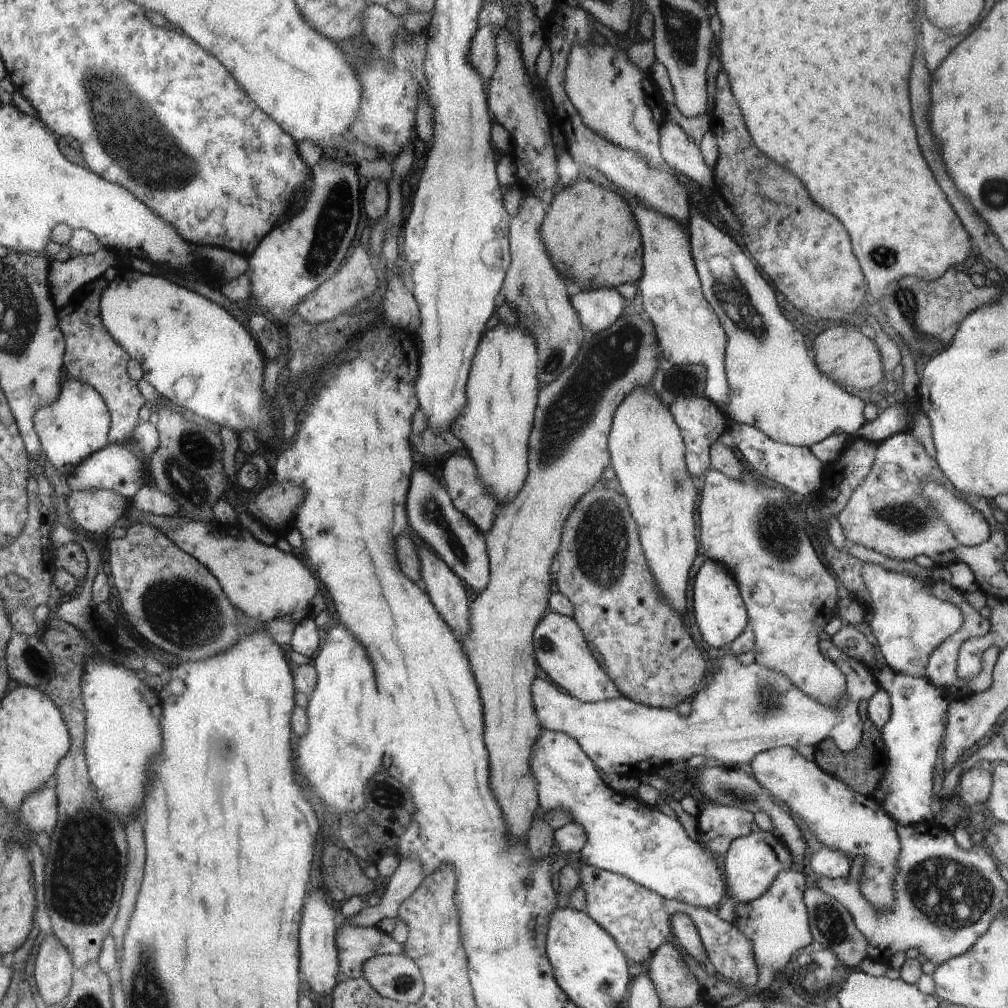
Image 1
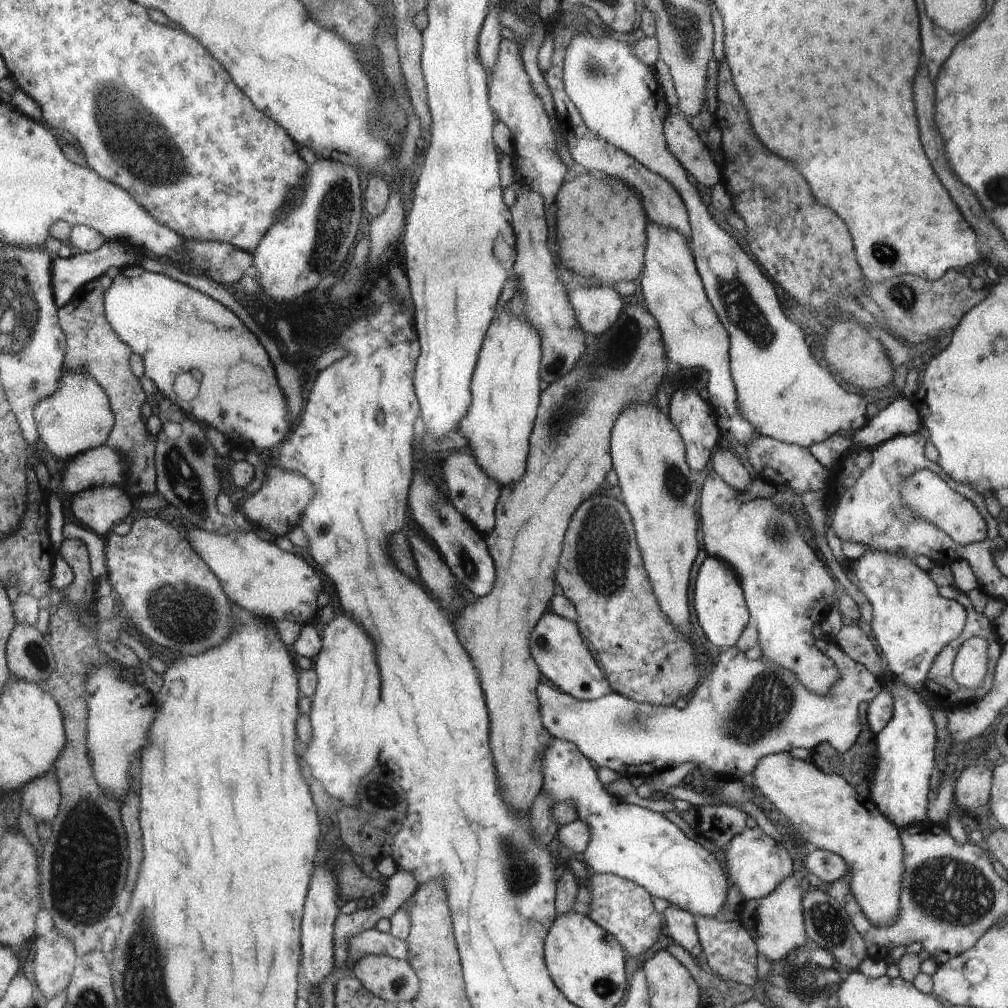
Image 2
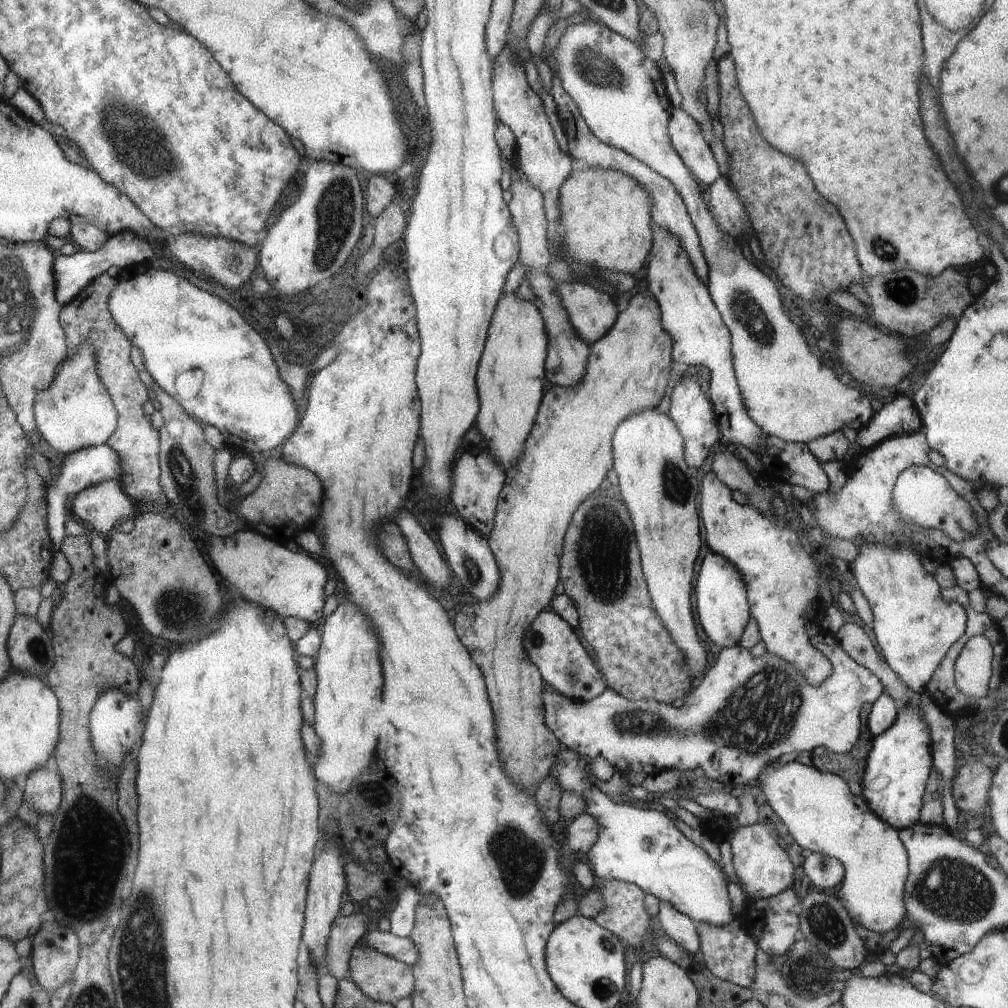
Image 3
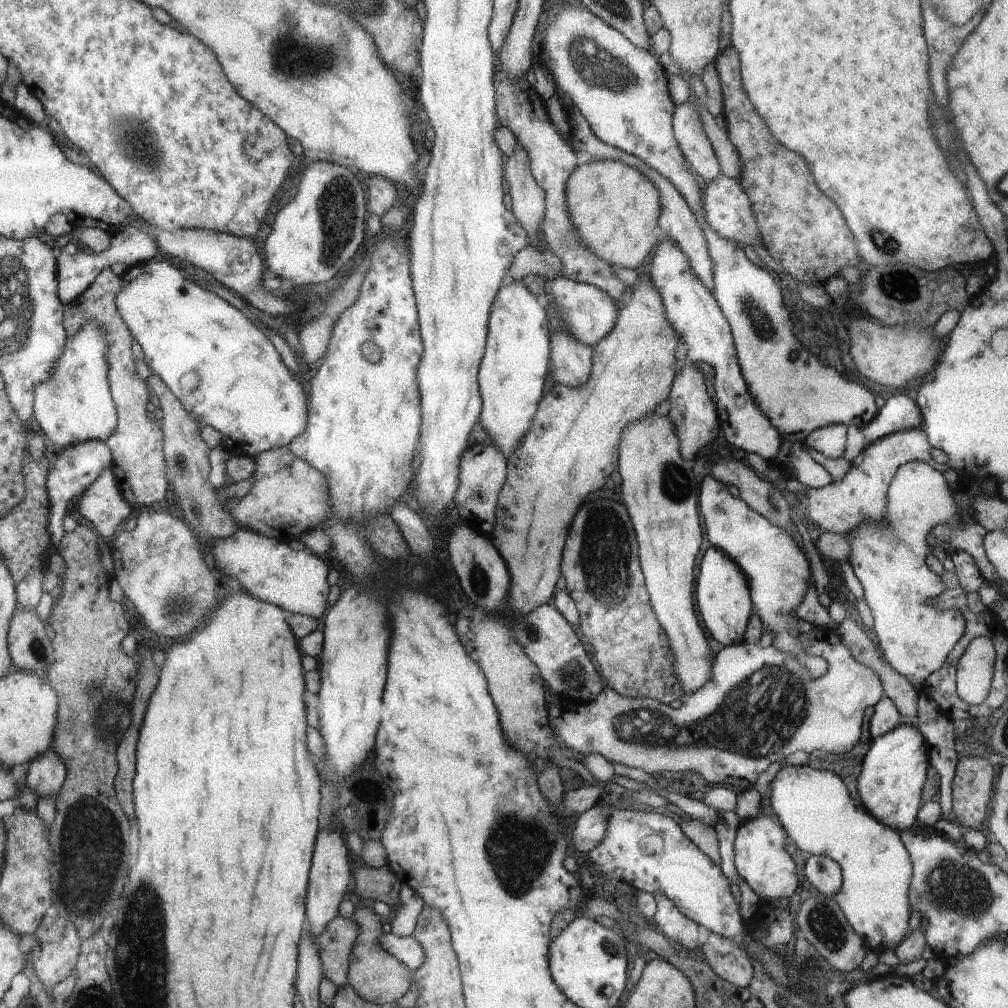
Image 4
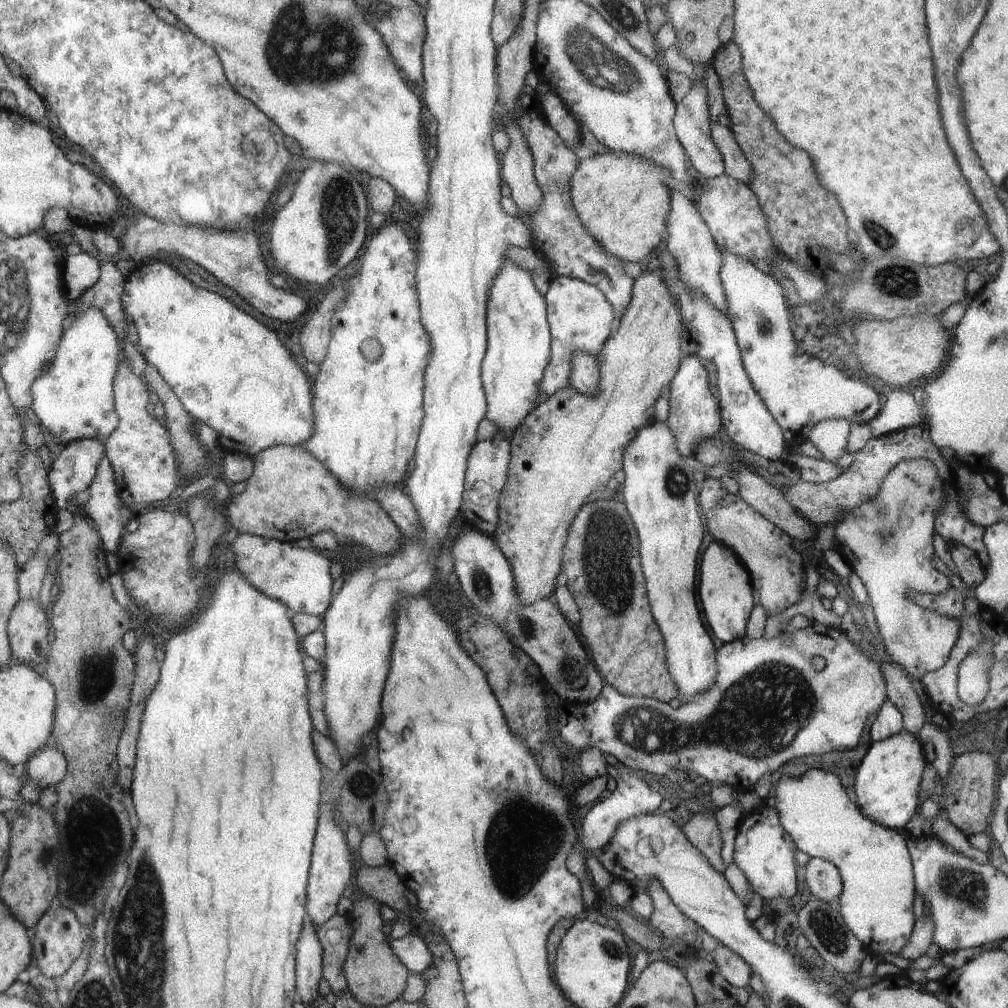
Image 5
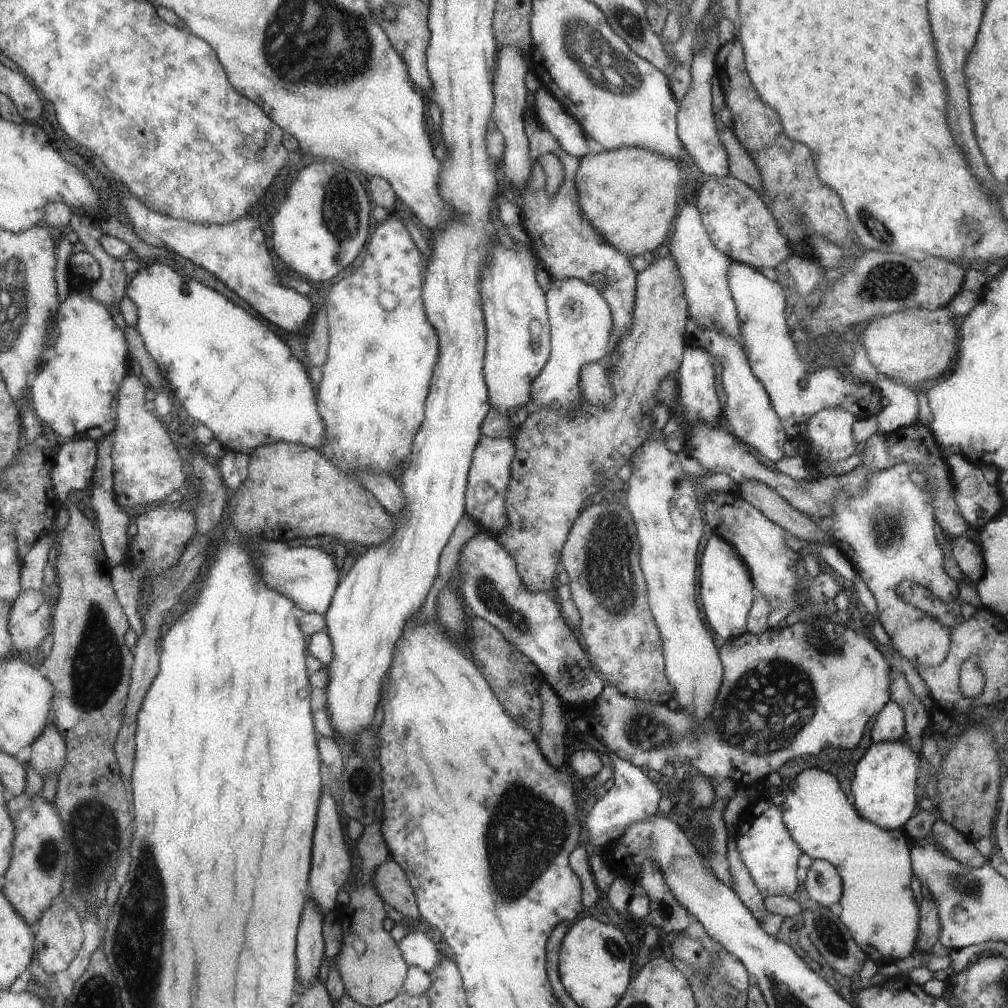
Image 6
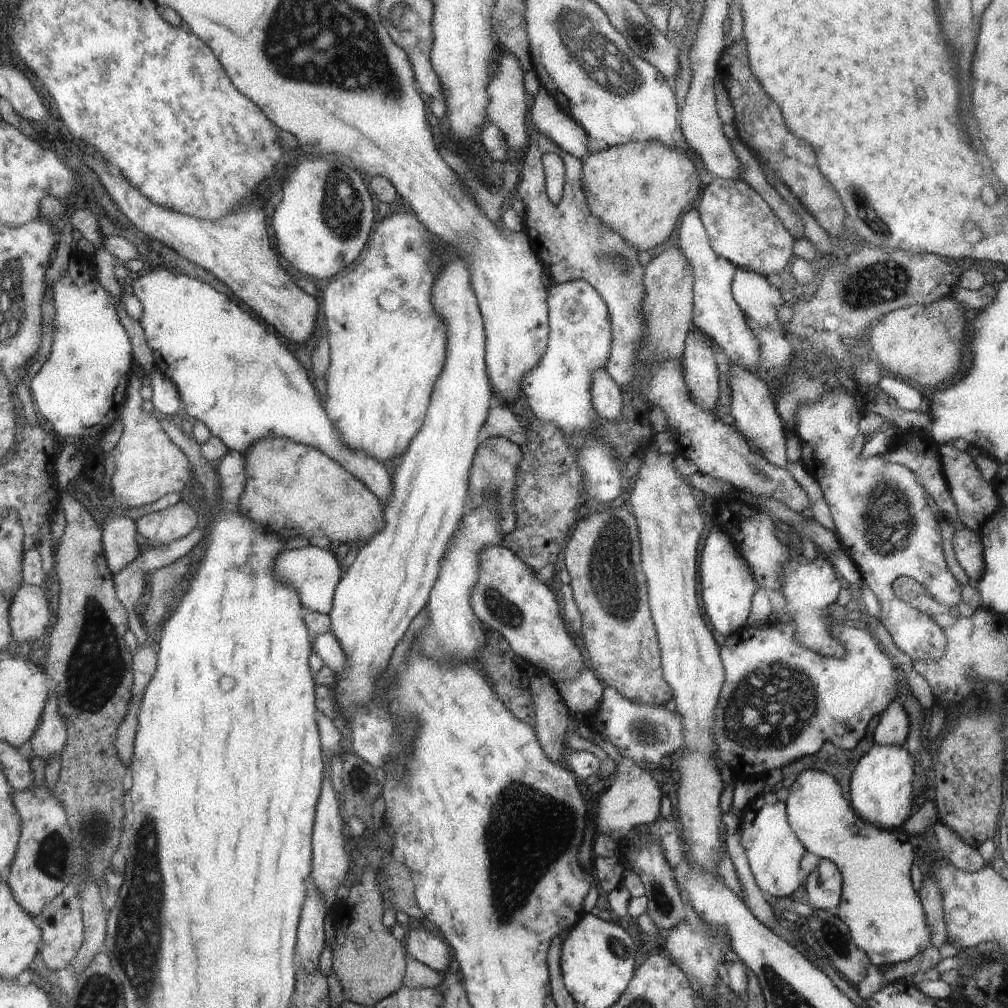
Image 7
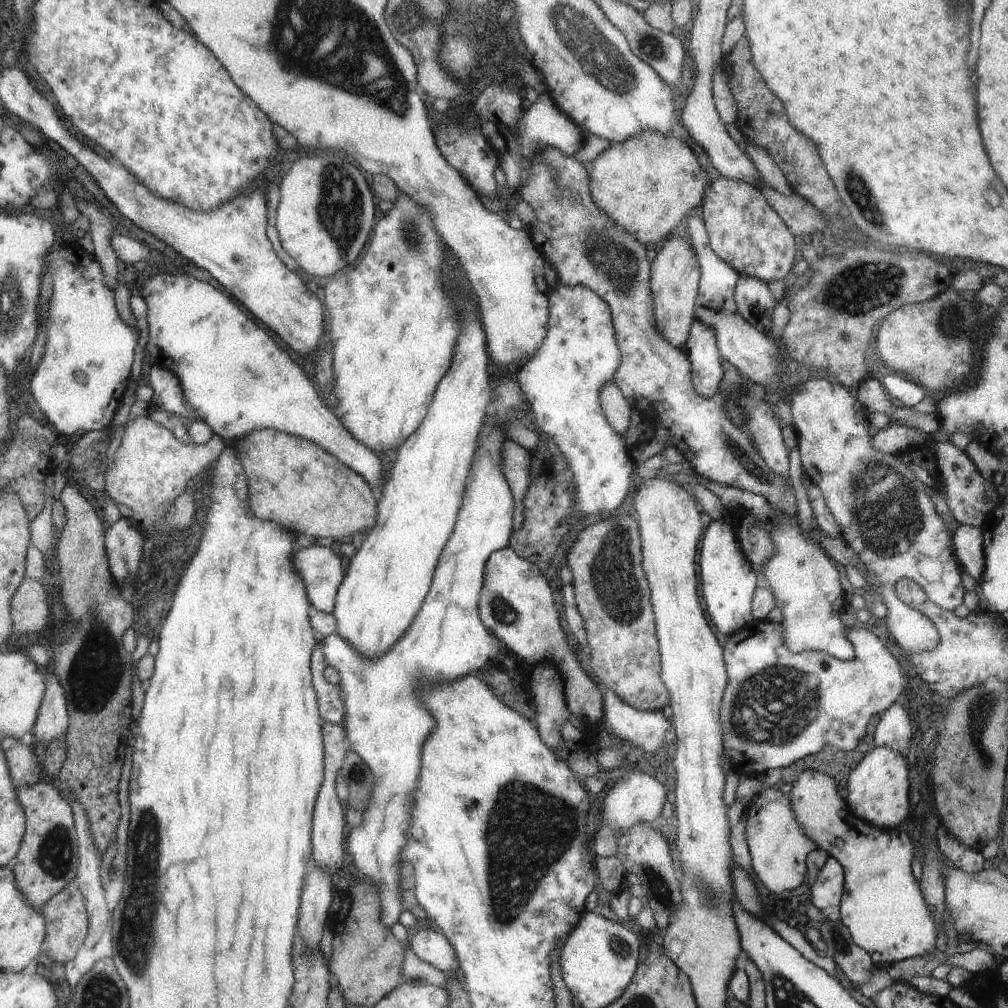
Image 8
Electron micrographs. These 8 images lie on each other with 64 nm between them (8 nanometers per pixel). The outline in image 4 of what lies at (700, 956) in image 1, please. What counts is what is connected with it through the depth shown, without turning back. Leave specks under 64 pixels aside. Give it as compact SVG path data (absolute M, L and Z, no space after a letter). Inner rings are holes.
M656 892L653 896L657 909L649 922L666 938L676 940L691 951L698 948L699 924L686 918L662 892Z

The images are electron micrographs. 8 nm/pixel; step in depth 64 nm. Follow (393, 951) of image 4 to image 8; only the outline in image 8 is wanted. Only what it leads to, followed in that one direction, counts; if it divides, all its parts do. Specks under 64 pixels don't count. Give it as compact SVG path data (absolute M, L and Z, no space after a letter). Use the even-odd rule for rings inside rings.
M415 929L410 933L408 948L422 962L430 964L442 972L459 975L457 952L454 952L452 944L446 940L443 932Z

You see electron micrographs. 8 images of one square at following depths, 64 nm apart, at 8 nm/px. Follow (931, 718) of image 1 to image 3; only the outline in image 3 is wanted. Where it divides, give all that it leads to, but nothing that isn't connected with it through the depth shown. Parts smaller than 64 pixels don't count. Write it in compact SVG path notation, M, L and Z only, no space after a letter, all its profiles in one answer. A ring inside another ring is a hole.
M906 706L898 710L894 724L874 737L874 750L866 758L866 772L862 780L862 797L873 812L884 822L900 830L918 828L922 810L926 780L932 764L930 730L922 718L918 706Z

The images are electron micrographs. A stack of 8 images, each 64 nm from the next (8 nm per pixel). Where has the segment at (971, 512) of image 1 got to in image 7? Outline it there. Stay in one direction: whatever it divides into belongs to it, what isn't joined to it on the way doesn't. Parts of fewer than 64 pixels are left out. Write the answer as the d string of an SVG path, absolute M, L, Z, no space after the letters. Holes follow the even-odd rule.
M830 390L816 402L798 406L796 424L792 430L799 438L801 462L807 471L815 473L815 479L819 482L826 504L830 508L835 526L833 533L845 553L856 564L864 586L872 590L881 604L879 621L892 636L899 650L908 654L913 661L928 658L934 660L946 648L947 640L944 630L930 616L898 600L893 584L900 577L916 580L930 592L934 600L952 608L956 608L963 598L961 584L948 570L936 510L929 500L927 490L918 484L913 472L905 464L884 462L884 458L878 455L860 460L860 452L864 448L866 435L860 432L858 422L864 416L864 412L864 408L854 393Z

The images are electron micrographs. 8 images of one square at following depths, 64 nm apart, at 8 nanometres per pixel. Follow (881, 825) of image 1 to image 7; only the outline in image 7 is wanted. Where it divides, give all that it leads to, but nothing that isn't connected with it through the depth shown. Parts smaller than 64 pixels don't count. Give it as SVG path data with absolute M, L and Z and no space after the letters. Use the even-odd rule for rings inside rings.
M803 770L783 793L792 832L807 852L834 862L842 875L842 900L838 918L848 927L850 938L876 966L910 960L932 945L930 926L912 890L910 868L913 851L909 835L901 828L884 830L863 821L844 800L836 780L818 770Z

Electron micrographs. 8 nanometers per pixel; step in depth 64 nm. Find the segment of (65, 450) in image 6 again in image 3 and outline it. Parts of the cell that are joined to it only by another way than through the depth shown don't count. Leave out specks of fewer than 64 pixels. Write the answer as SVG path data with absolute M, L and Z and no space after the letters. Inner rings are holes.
M108 443L98 446L88 446L82 448L78 452L66 454L62 457L62 466L60 466L60 474L55 481L46 485L47 489L47 531L53 544L53 550L58 551L61 548L62 541L66 534L64 533L64 524L68 518L68 498L76 496L85 488L97 485L104 482L104 480L118 480L119 479L119 465L116 461L116 454Z

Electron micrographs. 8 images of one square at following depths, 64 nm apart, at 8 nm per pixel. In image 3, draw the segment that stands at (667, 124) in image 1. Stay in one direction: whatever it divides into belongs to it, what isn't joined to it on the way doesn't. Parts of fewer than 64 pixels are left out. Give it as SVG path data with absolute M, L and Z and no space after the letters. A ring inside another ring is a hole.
M682 108L673 109L668 122L670 144L684 162L684 166L706 186L712 186L721 177L718 163L710 145L700 135L700 126Z

